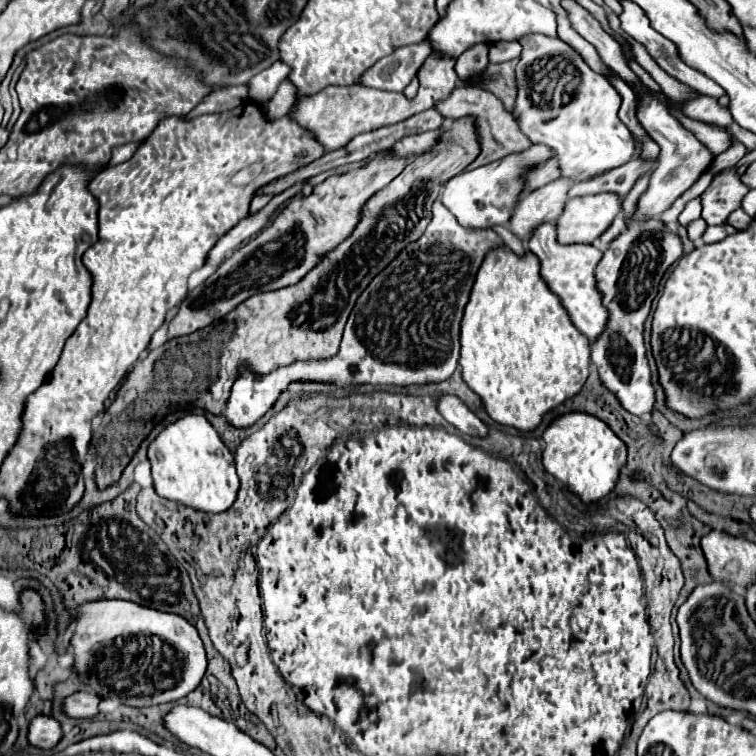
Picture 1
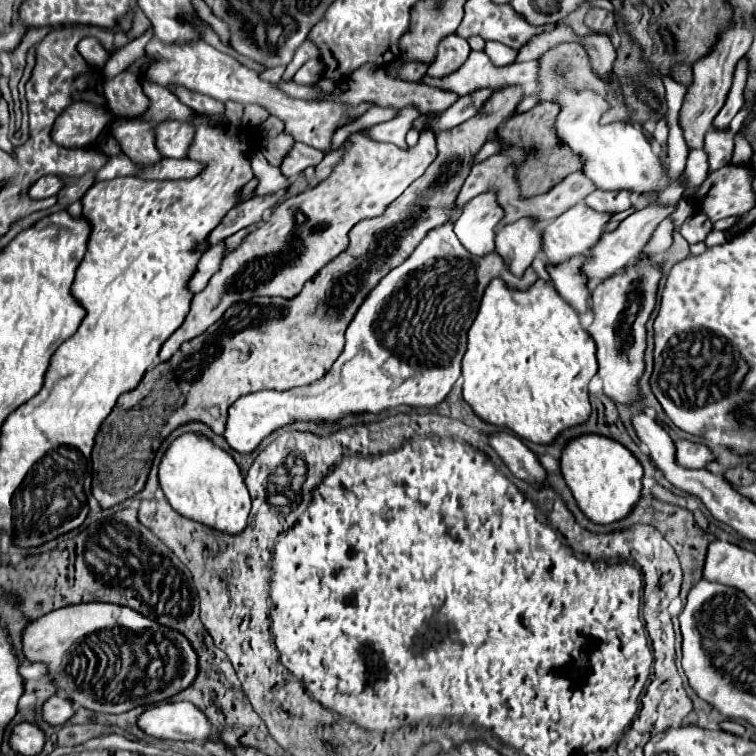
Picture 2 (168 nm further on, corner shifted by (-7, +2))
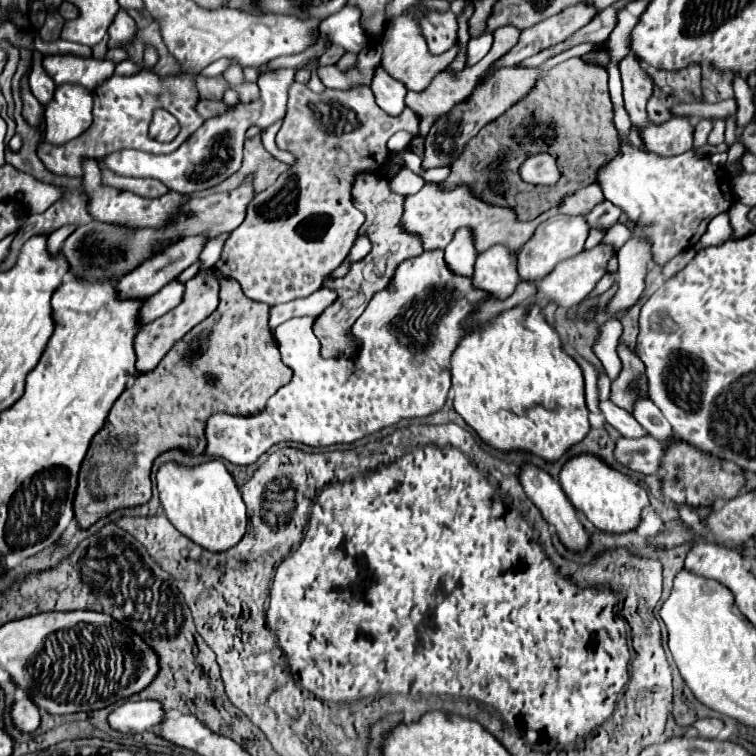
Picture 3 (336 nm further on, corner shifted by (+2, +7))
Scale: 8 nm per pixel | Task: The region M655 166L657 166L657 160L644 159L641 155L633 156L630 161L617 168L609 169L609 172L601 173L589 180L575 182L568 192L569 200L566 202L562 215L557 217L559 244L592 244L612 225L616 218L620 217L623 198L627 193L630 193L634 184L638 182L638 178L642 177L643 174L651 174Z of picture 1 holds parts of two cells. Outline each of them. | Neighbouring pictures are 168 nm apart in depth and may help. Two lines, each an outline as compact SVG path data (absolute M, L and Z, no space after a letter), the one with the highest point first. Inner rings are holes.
M641 155L633 156L630 161L617 168L609 169L609 172L601 173L599 176L575 182L568 192L568 197L579 197L586 195L597 195L598 193L617 193L624 198L630 193L638 178L643 174L651 174L657 166L657 160L644 159Z
M598 193L569 198L562 215L557 217L559 244L592 244L621 215L623 198L617 193Z

